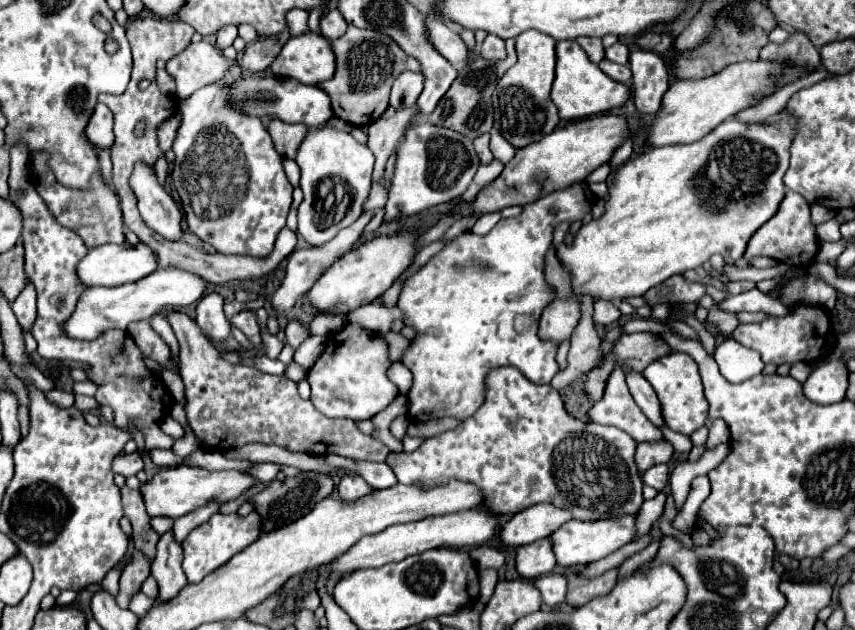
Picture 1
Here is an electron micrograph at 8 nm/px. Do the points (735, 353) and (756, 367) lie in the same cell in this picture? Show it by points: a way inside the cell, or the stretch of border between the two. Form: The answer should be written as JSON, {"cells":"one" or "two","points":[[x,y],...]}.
{"cells":"one","points":[[743,364]]}

